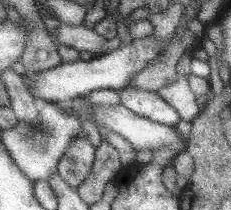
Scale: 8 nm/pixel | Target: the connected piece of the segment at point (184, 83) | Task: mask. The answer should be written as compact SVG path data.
M176 74L176 80L156 91L157 95L169 104L179 116L179 120L191 122L201 109L196 104L186 76Z

